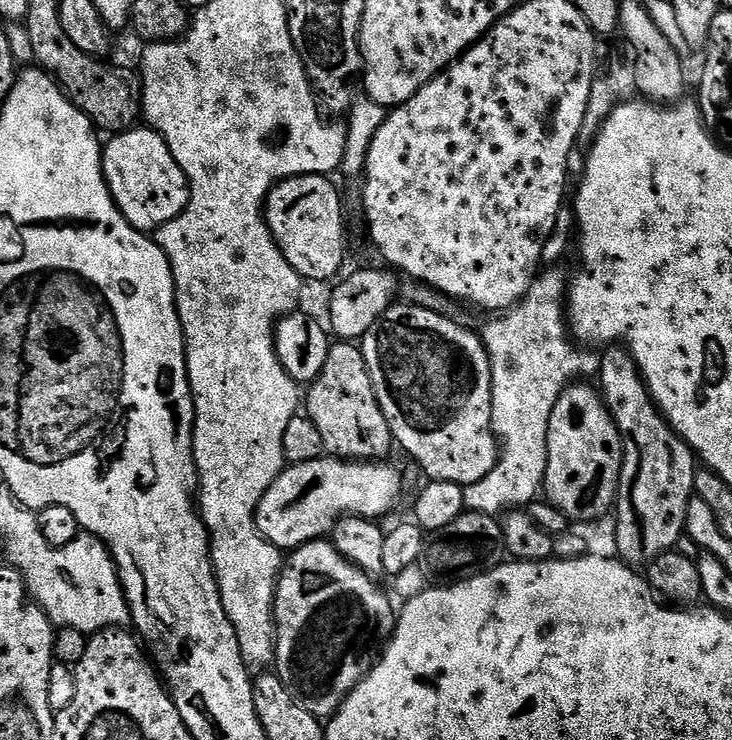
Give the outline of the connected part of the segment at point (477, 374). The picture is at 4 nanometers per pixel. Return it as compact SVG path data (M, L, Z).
M393 303L383 314L376 319L376 325L362 338L362 351L366 358L366 366L370 370L370 382L374 386L374 394L382 406L382 414L386 414L386 422L392 431L392 439L400 444L416 459L416 464L428 475L429 481L441 480L442 482L454 482L461 486L467 486L474 482L482 482L490 470L500 461L500 446L496 438L496 431L492 429L492 375L490 374L490 358L484 349L484 341L476 336L468 328L455 324L448 316L435 312L432 308L423 308L420 304Z

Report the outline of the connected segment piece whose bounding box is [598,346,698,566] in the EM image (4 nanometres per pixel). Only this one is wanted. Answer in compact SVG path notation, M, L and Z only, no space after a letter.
M608 346L603 349L600 356L600 371L598 373L598 391L604 397L604 405L607 406L608 412L612 415L612 420L620 432L620 441L622 442L622 470L620 471L620 491L616 494L614 505L614 517L616 516L616 548L619 559L623 560L629 566L646 566L654 558L658 558L663 552L671 552L675 542L680 536L685 535L684 523L686 522L686 510L691 502L696 487L696 473L698 471L698 457L692 451L684 439L668 425L668 420L660 413L656 403L652 401L652 396L648 392L648 386L644 382L644 377L640 375L640 367L634 362L634 358L628 353L628 349L623 346Z

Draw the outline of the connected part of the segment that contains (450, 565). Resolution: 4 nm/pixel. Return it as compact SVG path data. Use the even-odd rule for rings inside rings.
M466 510L461 516L454 518L450 526L442 526L442 530L433 532L427 537L419 565L437 585L447 586L460 580L483 576L490 569L505 563L505 560L506 549L500 520L486 512Z

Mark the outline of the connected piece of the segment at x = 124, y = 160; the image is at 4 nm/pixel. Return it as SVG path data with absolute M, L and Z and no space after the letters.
M147 126L117 132L103 145L104 180L118 210L132 227L145 234L155 233L166 222L184 211L188 205L188 178L170 154L160 133Z

